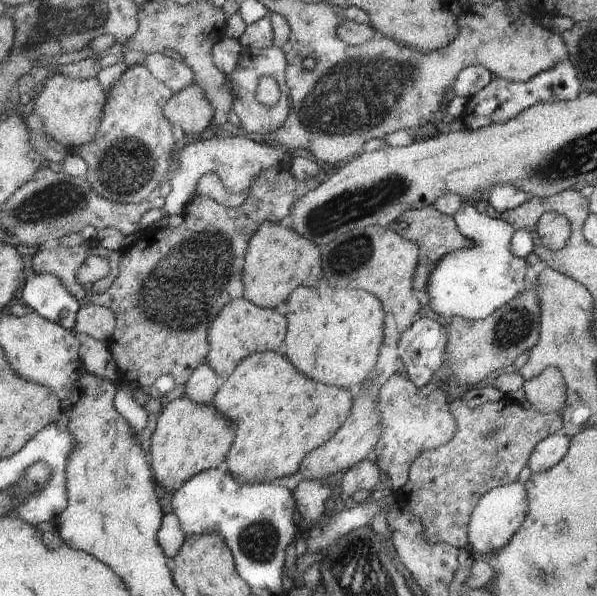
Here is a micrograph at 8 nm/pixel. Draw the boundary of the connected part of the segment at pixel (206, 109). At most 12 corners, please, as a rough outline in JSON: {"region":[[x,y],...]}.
{"region":[[200,84],[172,97],[166,117],[188,135],[215,124]]}

